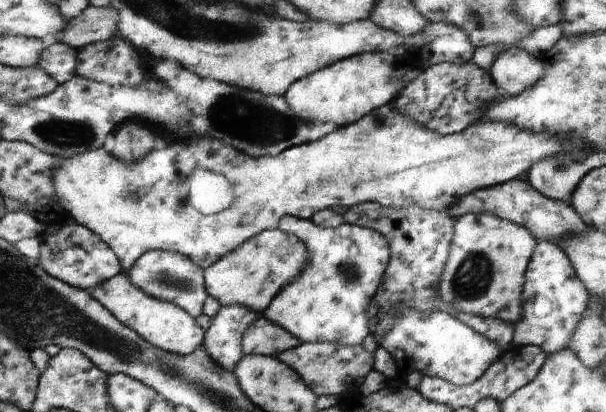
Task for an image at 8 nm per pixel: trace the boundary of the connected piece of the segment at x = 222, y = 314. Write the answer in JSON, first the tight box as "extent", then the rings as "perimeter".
{"extent":[203,305,260,371],"perimeter":[[[241,305],[220,306],[206,330],[203,348],[224,369],[234,371],[243,359],[243,336],[260,315]]]}

